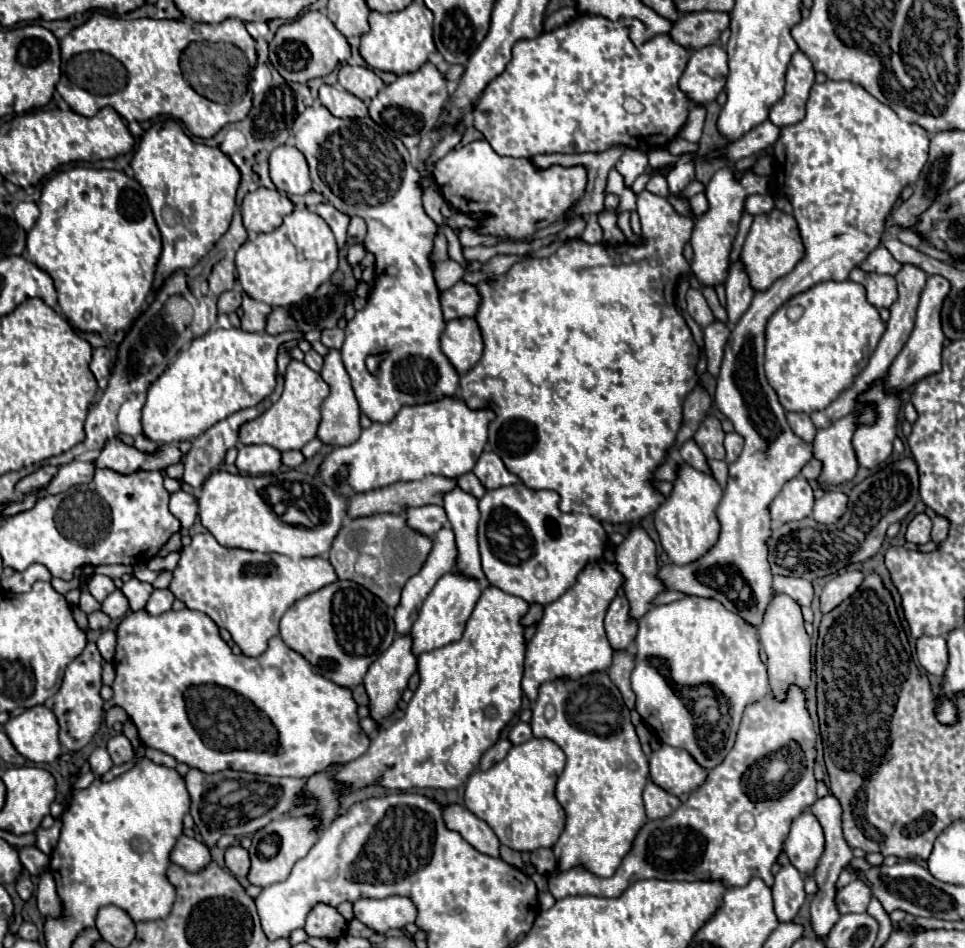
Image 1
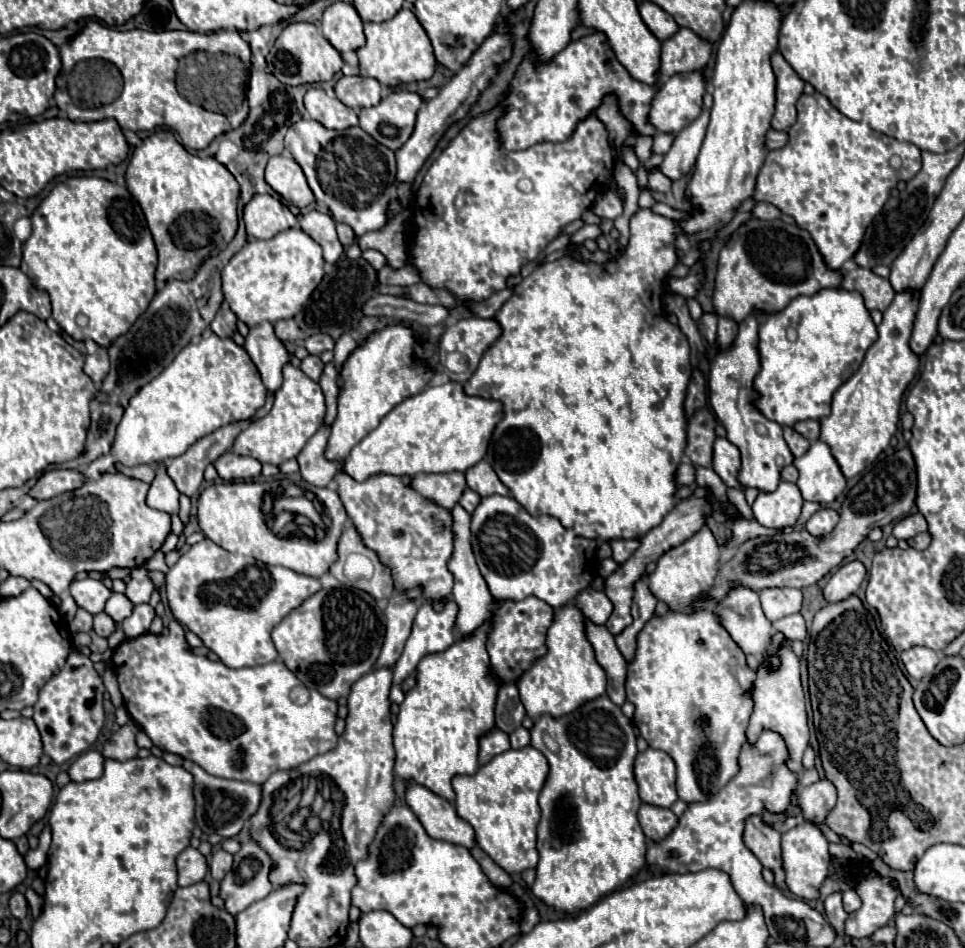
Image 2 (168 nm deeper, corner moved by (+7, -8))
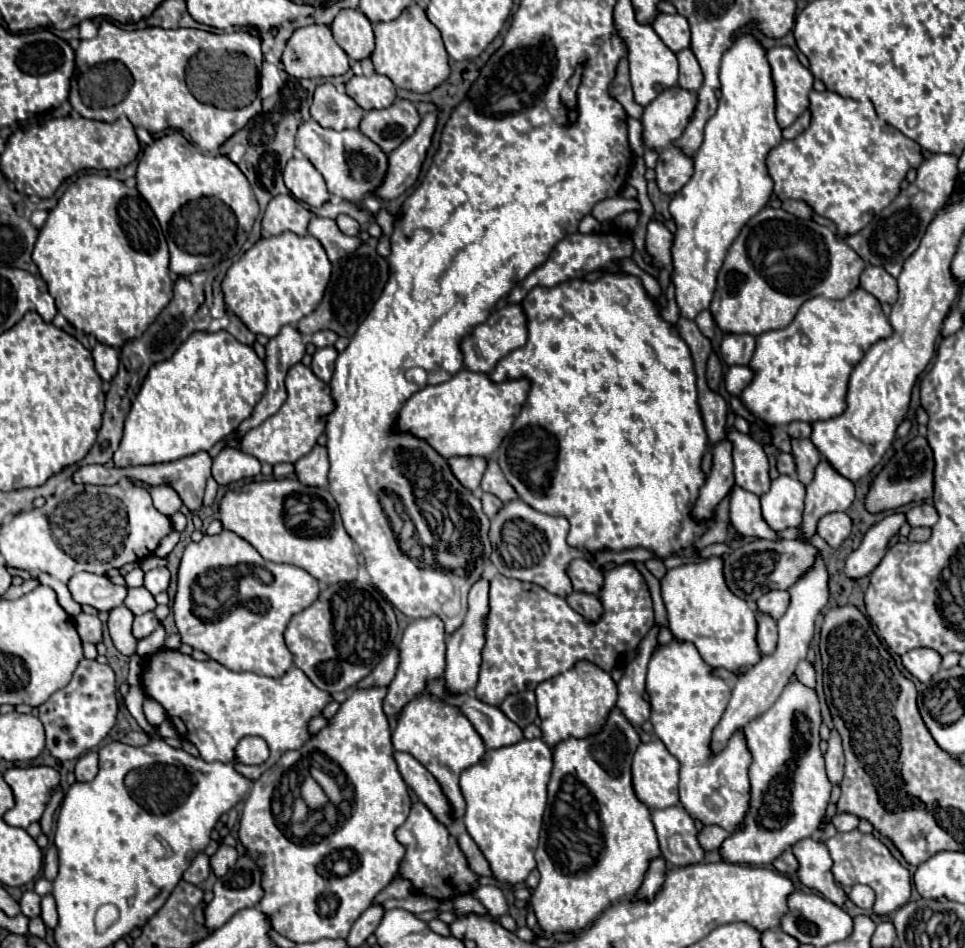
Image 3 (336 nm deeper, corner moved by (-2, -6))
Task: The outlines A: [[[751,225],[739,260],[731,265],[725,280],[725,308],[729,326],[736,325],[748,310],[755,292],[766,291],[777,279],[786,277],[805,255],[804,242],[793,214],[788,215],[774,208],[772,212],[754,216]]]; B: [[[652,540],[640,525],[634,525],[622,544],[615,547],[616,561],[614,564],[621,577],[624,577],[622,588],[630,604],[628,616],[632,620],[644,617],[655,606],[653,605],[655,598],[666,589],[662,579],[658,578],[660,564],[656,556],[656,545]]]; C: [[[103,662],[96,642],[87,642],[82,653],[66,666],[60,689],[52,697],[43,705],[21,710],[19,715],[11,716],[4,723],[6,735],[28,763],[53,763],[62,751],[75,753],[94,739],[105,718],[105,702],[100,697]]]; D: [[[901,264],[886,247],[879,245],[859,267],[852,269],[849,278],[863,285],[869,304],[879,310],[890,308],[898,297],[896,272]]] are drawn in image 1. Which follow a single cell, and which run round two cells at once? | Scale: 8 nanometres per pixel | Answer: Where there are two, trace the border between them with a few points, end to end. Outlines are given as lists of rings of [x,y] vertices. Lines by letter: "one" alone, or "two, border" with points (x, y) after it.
A: two, border (739, 260), (742, 270), (749, 280), (749, 286), (754, 292)
B: one
C: two, border (43, 703), (57, 721), (59, 727), (57, 738), (62, 750)
D: two, border (859, 266), (865, 271), (894, 276)

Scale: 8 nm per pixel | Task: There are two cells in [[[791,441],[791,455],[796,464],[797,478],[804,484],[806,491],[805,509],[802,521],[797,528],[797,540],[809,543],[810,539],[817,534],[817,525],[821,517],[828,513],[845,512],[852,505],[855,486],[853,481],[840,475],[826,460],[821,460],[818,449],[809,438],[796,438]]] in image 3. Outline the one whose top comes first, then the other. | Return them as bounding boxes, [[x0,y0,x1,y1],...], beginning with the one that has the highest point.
[[791,438,820,486],[797,460,854,543]]

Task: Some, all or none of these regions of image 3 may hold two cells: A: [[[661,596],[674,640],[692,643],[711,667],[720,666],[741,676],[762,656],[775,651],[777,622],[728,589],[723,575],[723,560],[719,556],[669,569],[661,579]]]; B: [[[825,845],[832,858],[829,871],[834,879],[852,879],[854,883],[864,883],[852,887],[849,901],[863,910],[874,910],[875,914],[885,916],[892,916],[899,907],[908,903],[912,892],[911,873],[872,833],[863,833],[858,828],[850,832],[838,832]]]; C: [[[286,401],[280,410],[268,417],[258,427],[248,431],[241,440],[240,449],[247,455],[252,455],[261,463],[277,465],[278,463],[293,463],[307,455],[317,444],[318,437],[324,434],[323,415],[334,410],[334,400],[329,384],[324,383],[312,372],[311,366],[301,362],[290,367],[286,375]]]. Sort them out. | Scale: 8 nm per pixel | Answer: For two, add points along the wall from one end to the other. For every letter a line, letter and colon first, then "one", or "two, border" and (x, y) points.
A: two, border (755, 609), (757, 620), (756, 644), (758, 650), (763, 655)
B: two, border (862, 884), (868, 885), (874, 892), (874, 909)
C: one

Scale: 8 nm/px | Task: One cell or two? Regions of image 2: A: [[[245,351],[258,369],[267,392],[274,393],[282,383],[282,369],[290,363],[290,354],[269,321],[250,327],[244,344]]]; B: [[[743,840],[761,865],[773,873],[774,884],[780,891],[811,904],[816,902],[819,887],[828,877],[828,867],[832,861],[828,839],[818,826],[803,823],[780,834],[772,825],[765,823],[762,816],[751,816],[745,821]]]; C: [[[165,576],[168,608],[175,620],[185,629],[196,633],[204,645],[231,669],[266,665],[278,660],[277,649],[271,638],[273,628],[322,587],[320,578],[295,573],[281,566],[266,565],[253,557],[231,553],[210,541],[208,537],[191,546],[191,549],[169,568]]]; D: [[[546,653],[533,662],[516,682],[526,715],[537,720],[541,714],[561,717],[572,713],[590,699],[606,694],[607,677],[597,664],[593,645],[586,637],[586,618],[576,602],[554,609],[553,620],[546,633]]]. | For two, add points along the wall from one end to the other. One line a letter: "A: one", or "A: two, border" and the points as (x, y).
A: one
B: two, border (781, 834), (779, 846), (787, 891)
C: one
D: one

